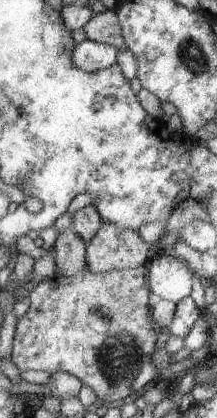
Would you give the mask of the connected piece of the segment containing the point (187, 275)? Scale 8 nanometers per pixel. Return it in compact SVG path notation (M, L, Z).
M158 252L147 265L152 293L179 303L193 291L194 272L185 260Z

